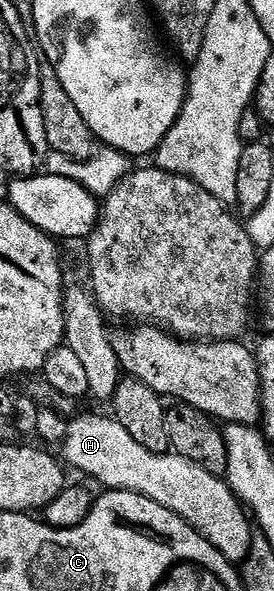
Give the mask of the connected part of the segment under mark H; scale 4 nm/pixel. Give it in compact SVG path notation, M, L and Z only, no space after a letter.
M88 414L74 423L71 421L60 449L66 457L65 465L71 471L79 470L95 478L106 490L127 490L168 508L211 542L230 563L241 564L250 555L252 522L226 482L173 452L148 453L132 440L132 436L128 436L126 429L113 416L101 418L98 414Z

